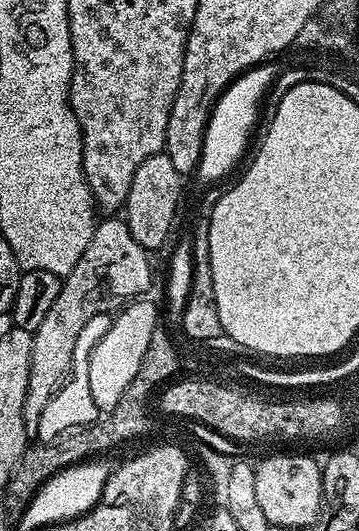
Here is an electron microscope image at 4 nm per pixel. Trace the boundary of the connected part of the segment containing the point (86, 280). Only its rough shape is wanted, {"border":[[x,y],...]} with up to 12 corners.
{"border":[[116,215],[32,334],[24,424],[71,374],[94,315],[153,288],[149,250]]}

